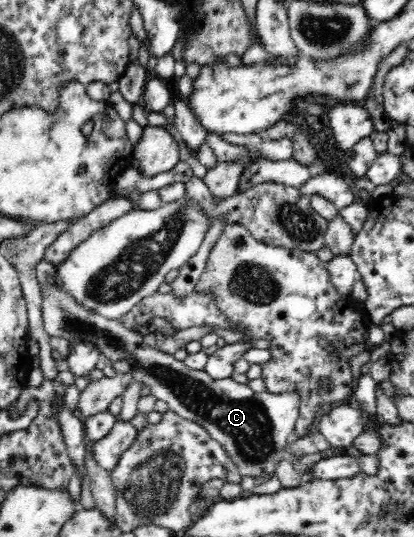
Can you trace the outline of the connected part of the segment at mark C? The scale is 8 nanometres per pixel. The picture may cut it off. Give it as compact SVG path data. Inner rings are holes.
M47 282L45 292L42 294L42 314L44 328L50 336L61 336L67 341L90 341L100 349L103 356L110 358L115 372L130 372L133 380L142 381L150 386L151 394L158 400L168 403L169 411L182 416L184 419L193 420L200 424L210 435L228 452L228 455L238 466L242 476L258 478L258 476L274 476L275 465L280 460L287 460L286 446L289 444L296 422L299 418L300 391L283 393L254 393L248 385L236 383L232 378L214 380L205 370L188 368L183 361L176 360L166 352L158 352L157 348L149 346L142 341L142 337L126 328L120 320L108 320L95 311L80 305L71 295L62 289L58 283Z

